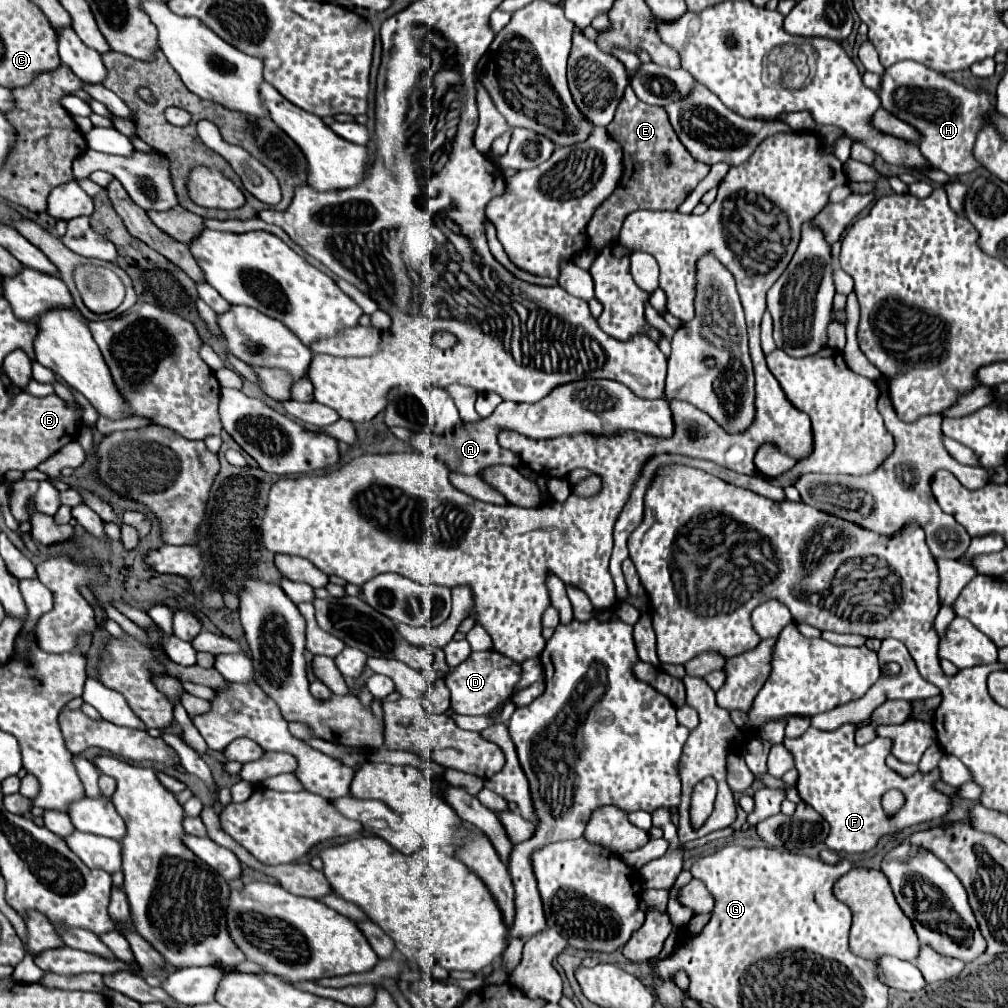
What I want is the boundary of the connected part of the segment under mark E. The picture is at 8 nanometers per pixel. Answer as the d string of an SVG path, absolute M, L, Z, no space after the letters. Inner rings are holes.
M627 87L625 89L625 95L615 111L615 119L607 125L607 133L611 139L615 139L621 149L623 149L623 167L625 167L625 175L619 183L619 187L613 191L613 195L595 211L591 223L589 223L589 231L587 236L589 244L596 250L601 250L609 243L615 241L619 237L621 231L621 225L625 221L625 217L629 213L633 213L635 209L677 209L685 197L697 187L697 183L709 173L709 167L705 163L697 163L689 151L685 147L681 147L681 141L677 139L671 123L669 123L669 117L665 115L665 109L663 107L653 107L653 105L647 105L647 103L641 103L633 91L633 87ZM663 153L669 153L669 159L671 163L667 165L663 161Z

